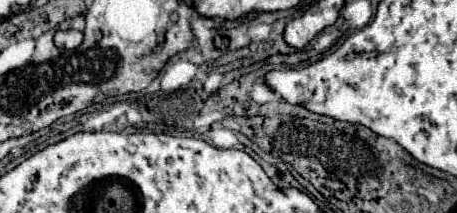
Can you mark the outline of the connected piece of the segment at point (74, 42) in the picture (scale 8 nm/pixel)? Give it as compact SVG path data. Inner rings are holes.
M69 29L69 31L57 31L55 37L53 37L55 45L59 49L75 49L81 45L83 41L83 33L81 31L75 31L75 29Z

